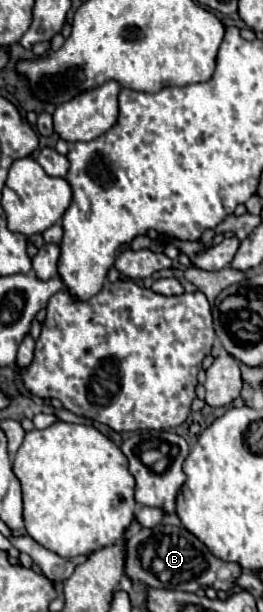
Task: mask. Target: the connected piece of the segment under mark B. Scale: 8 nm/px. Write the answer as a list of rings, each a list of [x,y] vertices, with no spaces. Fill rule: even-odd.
[[[158,524],[154,528],[134,528],[128,532],[126,540],[126,574],[146,586],[152,588],[172,588],[198,592],[200,588],[214,588],[216,592],[232,590],[236,586],[236,578],[242,574],[242,566],[224,562],[216,558],[194,534],[186,528]]]

